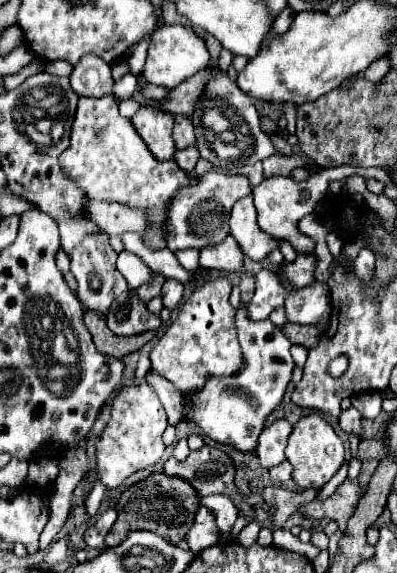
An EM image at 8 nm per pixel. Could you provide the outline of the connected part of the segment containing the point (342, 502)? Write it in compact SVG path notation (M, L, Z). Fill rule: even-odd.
M345 479L329 499L325 499L321 503L317 503L317 501L307 503L299 511L305 517L315 517L315 519L327 517L327 519L333 519L340 531L345 533L347 519L353 515L357 501L359 501L359 483Z

